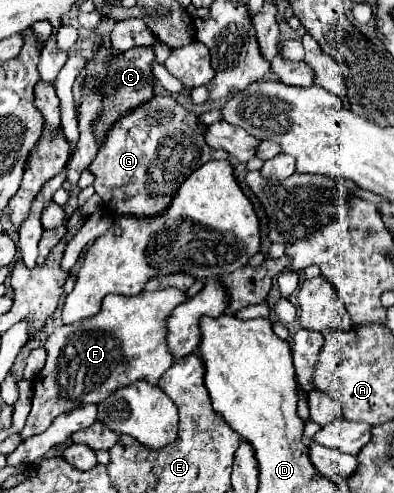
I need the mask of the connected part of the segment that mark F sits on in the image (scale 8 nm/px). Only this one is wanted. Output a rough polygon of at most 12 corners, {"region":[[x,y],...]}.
{"region":[[186,292],[108,294],[56,328],[20,436],[172,366]]}

